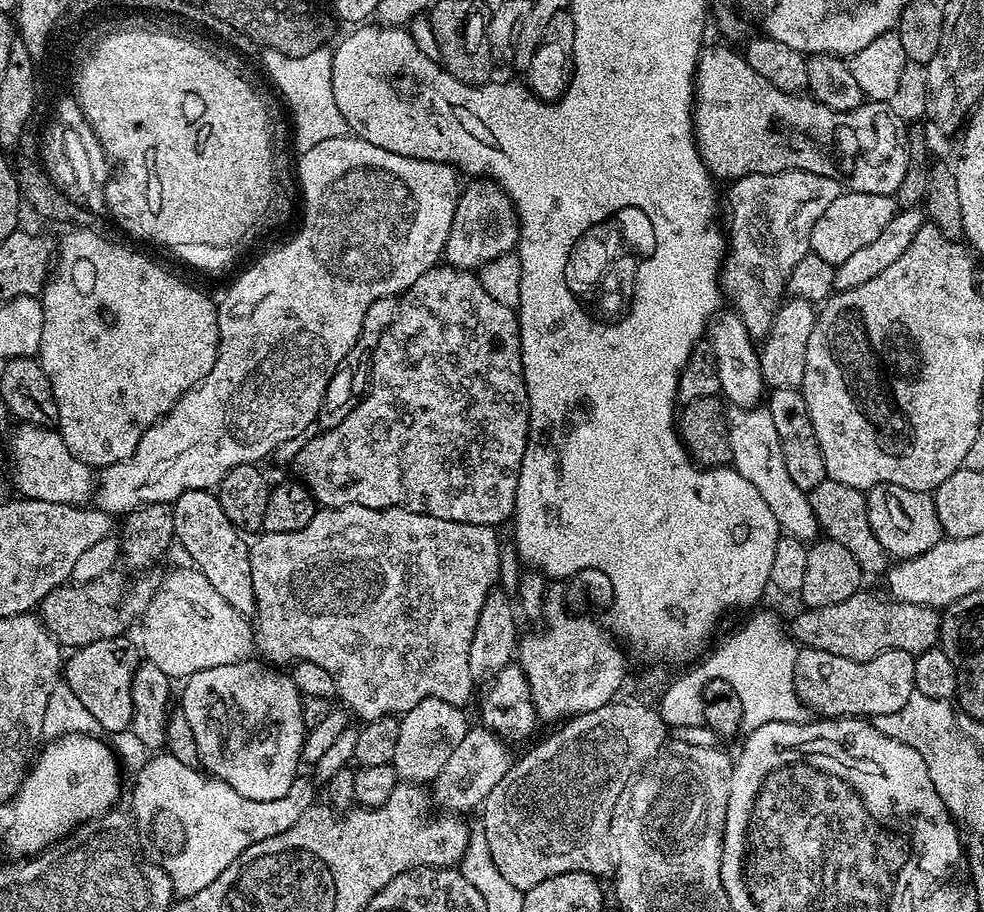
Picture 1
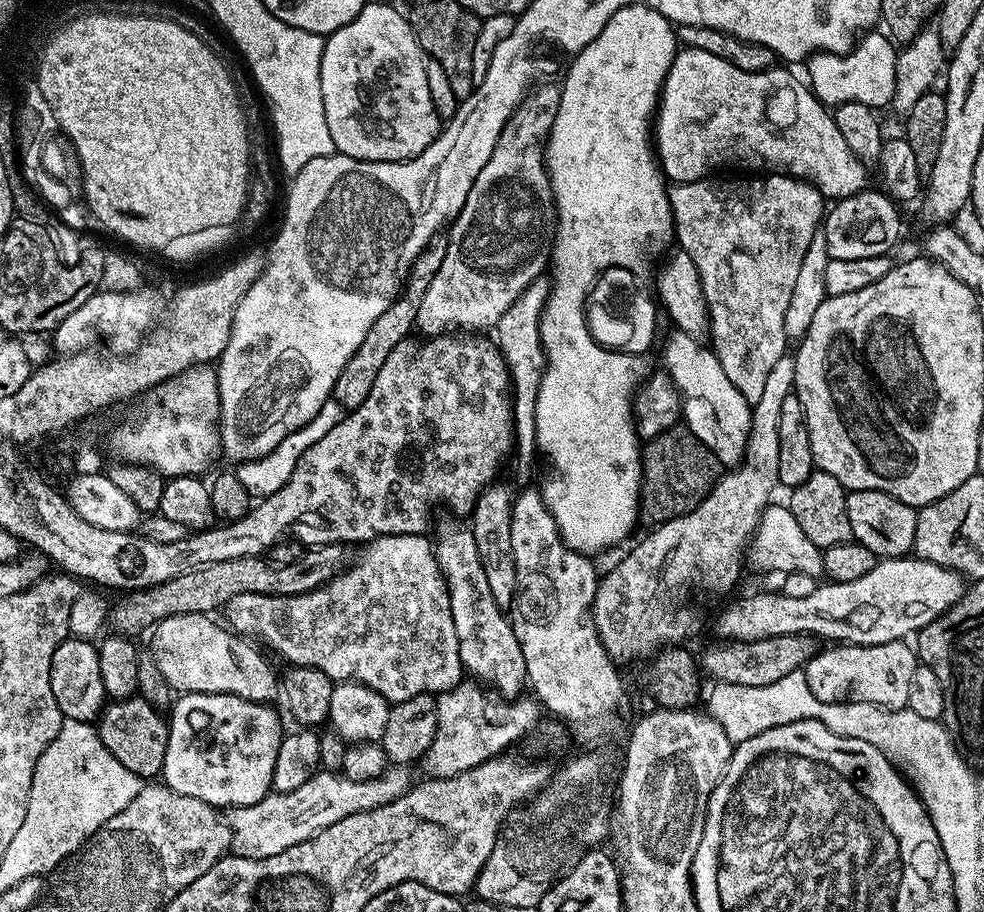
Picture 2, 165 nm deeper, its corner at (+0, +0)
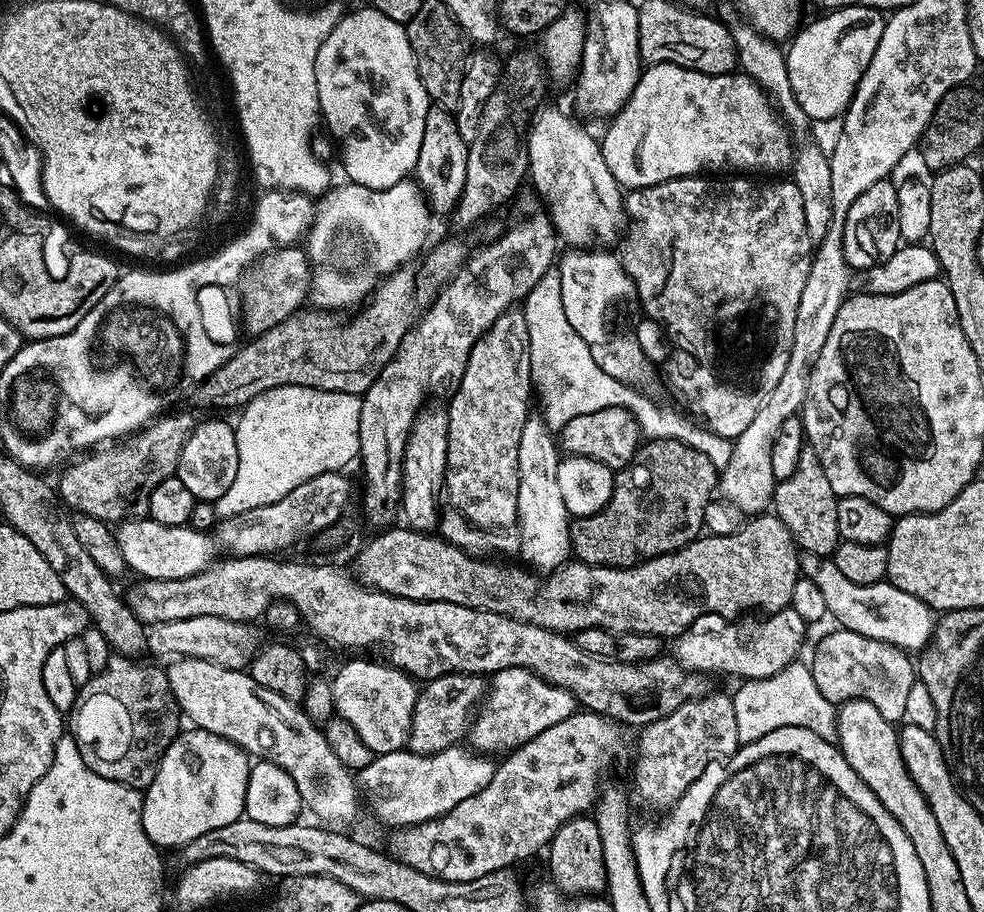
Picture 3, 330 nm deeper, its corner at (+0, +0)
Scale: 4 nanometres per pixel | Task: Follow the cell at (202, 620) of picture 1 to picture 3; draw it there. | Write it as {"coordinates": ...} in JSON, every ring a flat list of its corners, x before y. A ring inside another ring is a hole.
{"coordinates":[[176,658,167,665,168,681,172,687,174,698,180,704,180,711,193,721,195,727,218,734,222,738,232,740,249,757,262,760,273,760,298,786,300,803,317,816,317,821,328,826,344,826,356,816,360,804,362,808,362,793,358,787,355,775,330,750,330,742,326,742,323,731,309,716,304,713,299,703,282,698,282,694,274,694,274,690,266,690,266,686,258,686,247,671,239,668,223,668,208,660,193,660,191,658]]}

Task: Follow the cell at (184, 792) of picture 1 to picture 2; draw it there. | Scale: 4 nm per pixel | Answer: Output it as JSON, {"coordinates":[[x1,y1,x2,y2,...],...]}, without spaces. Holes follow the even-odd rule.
{"coordinates":[[389,766,378,778,356,782,340,772,317,770,310,779,302,782,302,786,298,786,298,790,273,791,254,802,254,806,231,809,226,816,228,825,232,827,231,851,246,858,270,858,270,854,282,854,282,850,306,842,311,836,326,830,326,826,334,826,334,822,342,822,342,818,348,818,350,814,394,802,394,798,408,791,414,783,414,777,408,772,411,771,404,766]]}

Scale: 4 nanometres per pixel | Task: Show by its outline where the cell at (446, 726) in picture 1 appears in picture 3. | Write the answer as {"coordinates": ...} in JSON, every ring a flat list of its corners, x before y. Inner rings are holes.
{"coordinates":[[507,668,491,677,490,687,471,721,466,740,475,751,481,754,493,754,492,752,506,754,513,748,520,748,526,742,530,742,530,738,542,734,542,730,550,730,550,726,558,726,558,722,570,718,577,708,576,699,565,688,559,688,543,680,541,676,536,676,525,668]]}

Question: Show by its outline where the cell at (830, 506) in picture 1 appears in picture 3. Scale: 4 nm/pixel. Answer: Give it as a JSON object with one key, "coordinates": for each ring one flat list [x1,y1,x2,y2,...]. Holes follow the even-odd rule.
{"coordinates":[[805,446,798,457,798,467,790,478,779,481,774,493,774,514,790,530,797,548,801,553,821,558,831,557,836,547,842,543,838,534,838,498,830,490,826,470,818,462,818,454]]}

